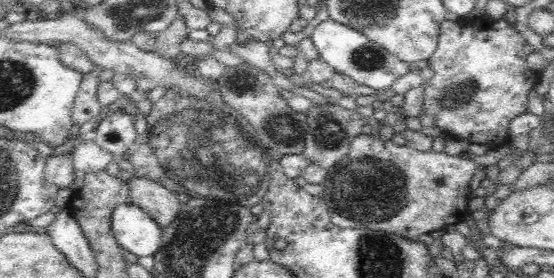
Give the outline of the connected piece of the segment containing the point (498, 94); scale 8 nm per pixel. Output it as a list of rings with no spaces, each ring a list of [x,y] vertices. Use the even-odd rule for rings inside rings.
[[[496,19],[491,27],[480,30],[470,25],[462,26],[454,20],[444,20],[439,46],[429,59],[434,78],[429,82],[424,81],[422,85],[425,114],[432,115],[438,127],[447,129],[458,139],[485,144],[489,148],[507,143],[509,125],[512,119],[528,111],[529,101],[534,96],[534,81],[538,77],[527,66],[524,44],[524,38],[514,24],[504,19]]]

